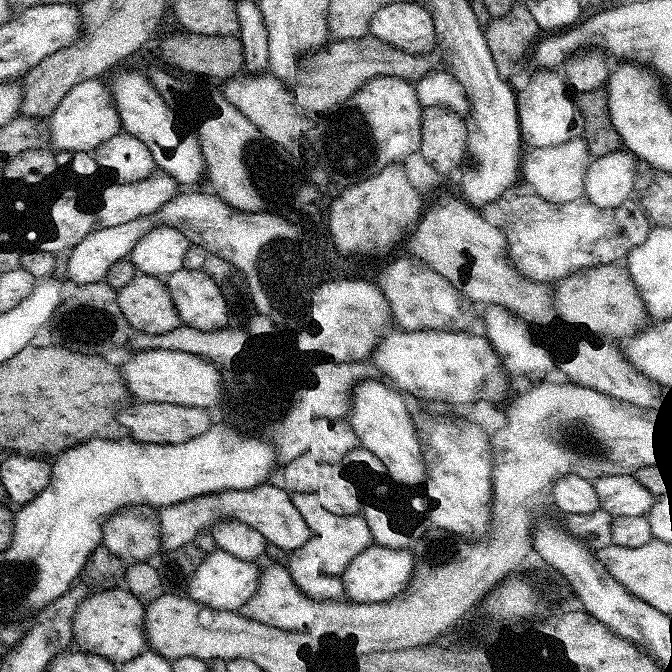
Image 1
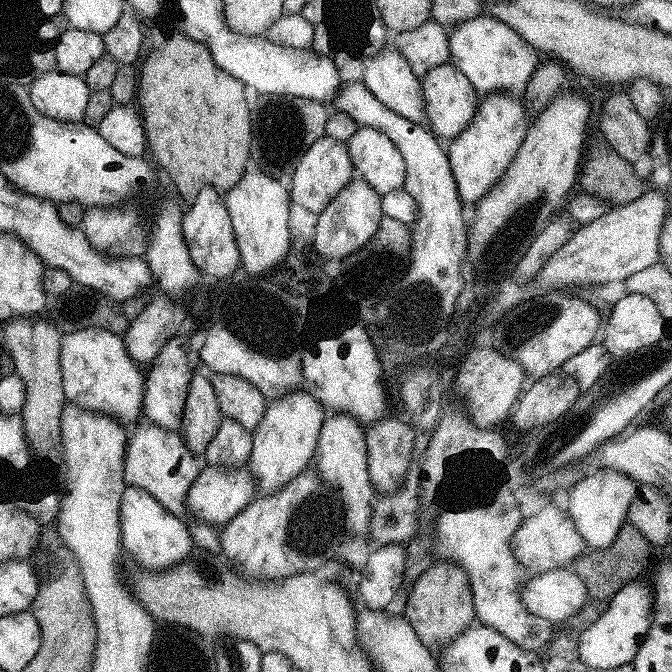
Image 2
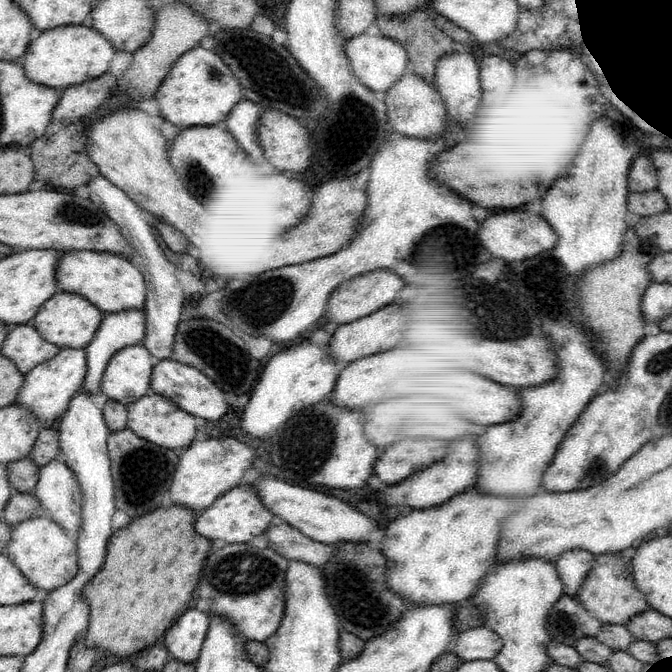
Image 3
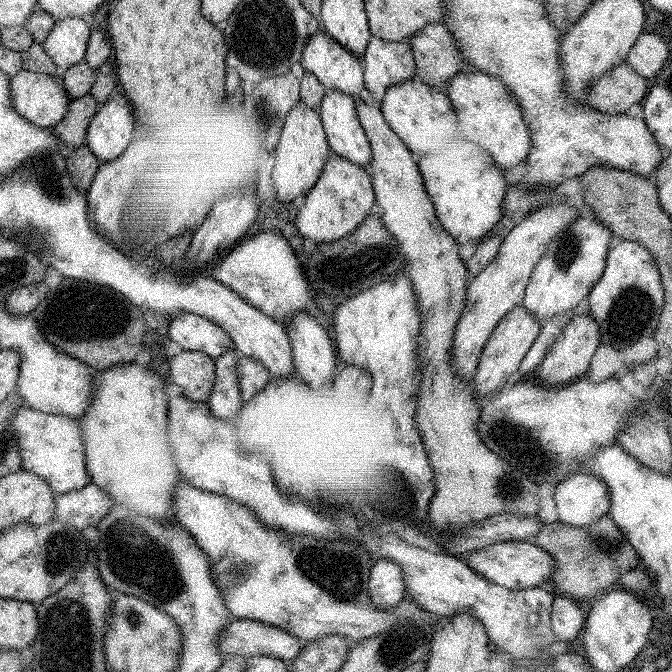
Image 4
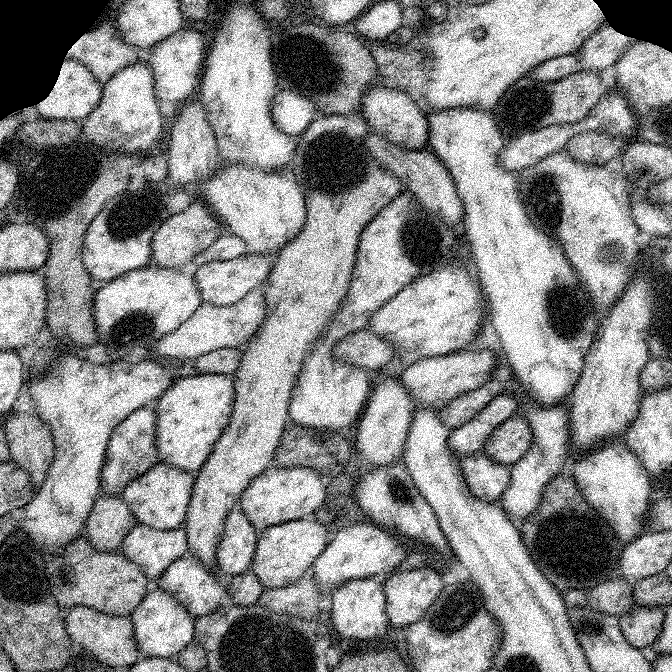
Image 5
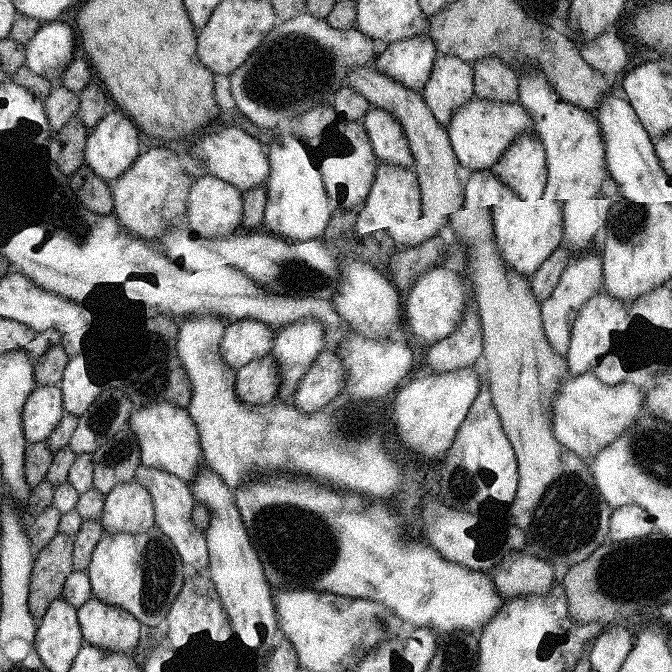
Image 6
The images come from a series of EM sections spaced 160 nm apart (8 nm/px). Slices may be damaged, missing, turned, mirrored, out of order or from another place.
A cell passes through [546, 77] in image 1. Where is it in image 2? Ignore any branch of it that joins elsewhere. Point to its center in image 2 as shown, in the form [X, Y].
[598, 507]

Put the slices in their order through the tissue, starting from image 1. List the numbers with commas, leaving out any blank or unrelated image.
1, 2, 3, 4, 5, 6

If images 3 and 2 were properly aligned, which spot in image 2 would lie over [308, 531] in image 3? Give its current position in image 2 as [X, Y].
[163, 287]

